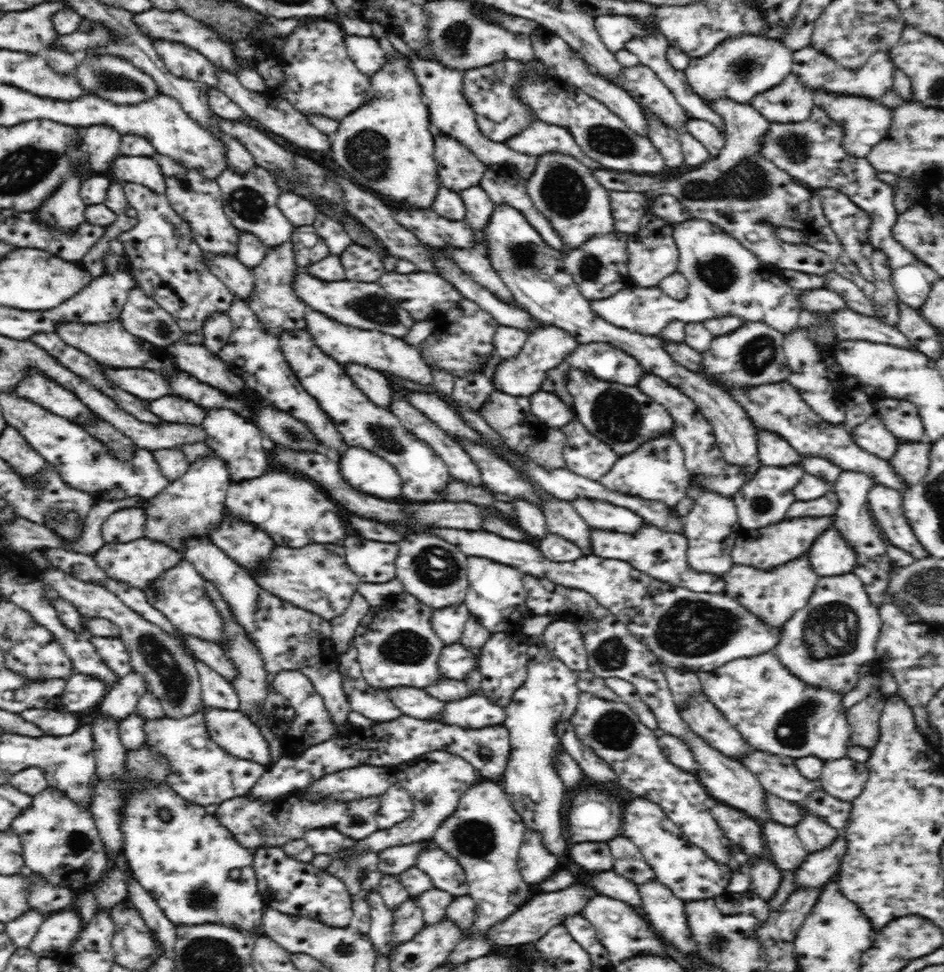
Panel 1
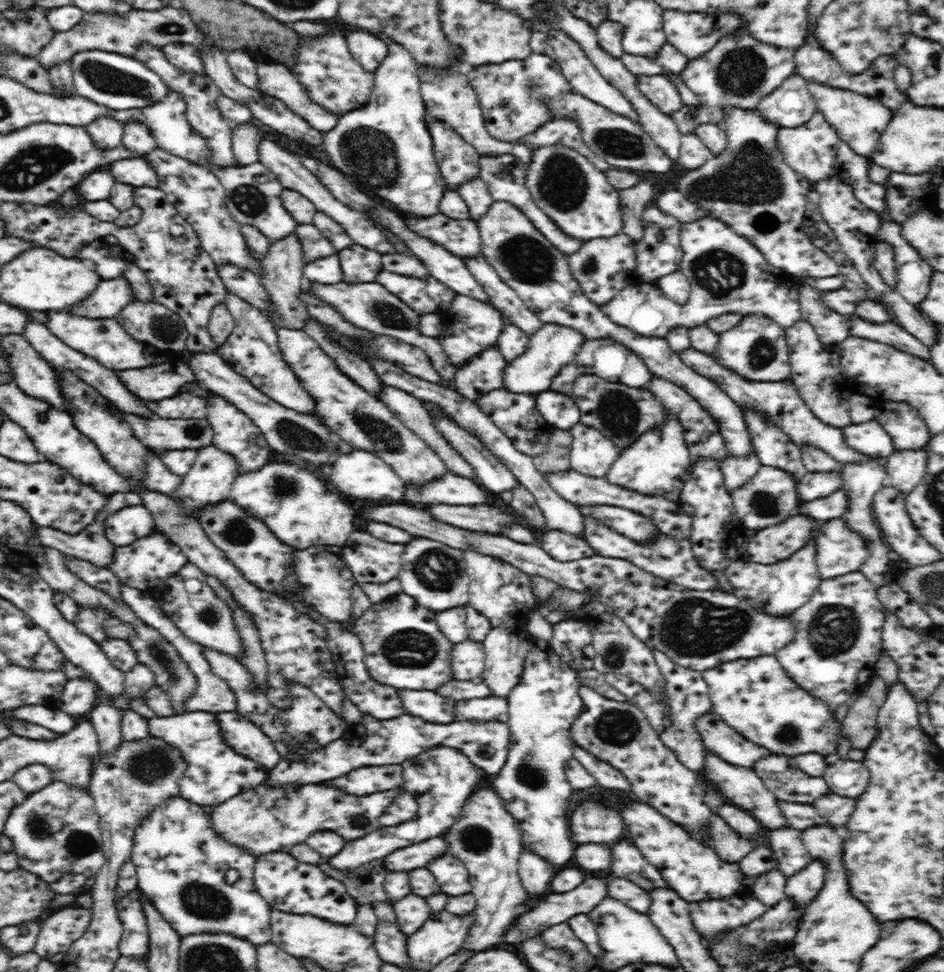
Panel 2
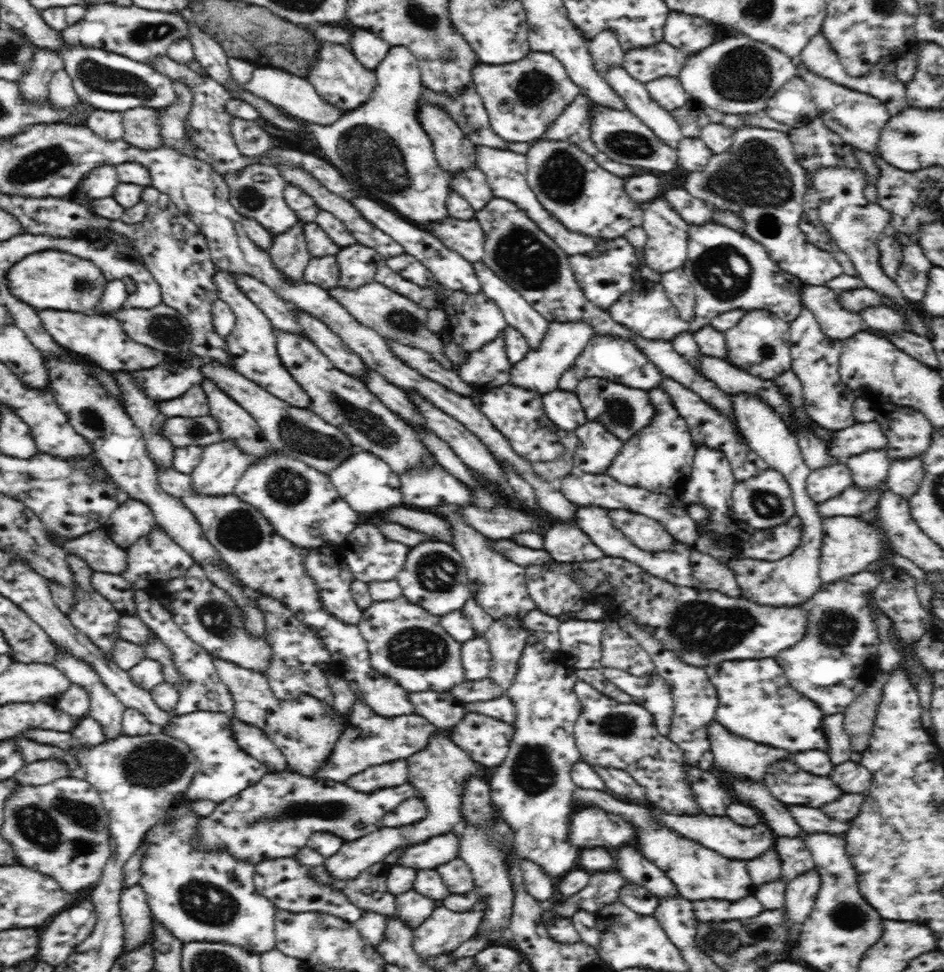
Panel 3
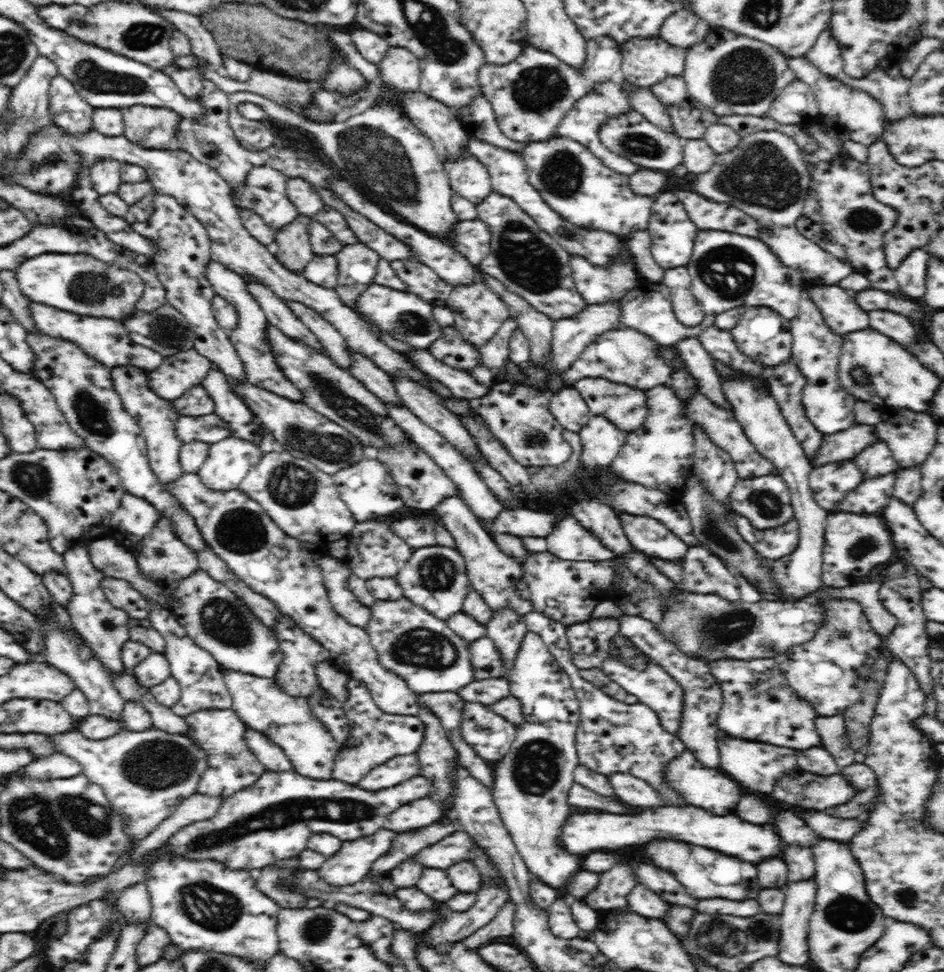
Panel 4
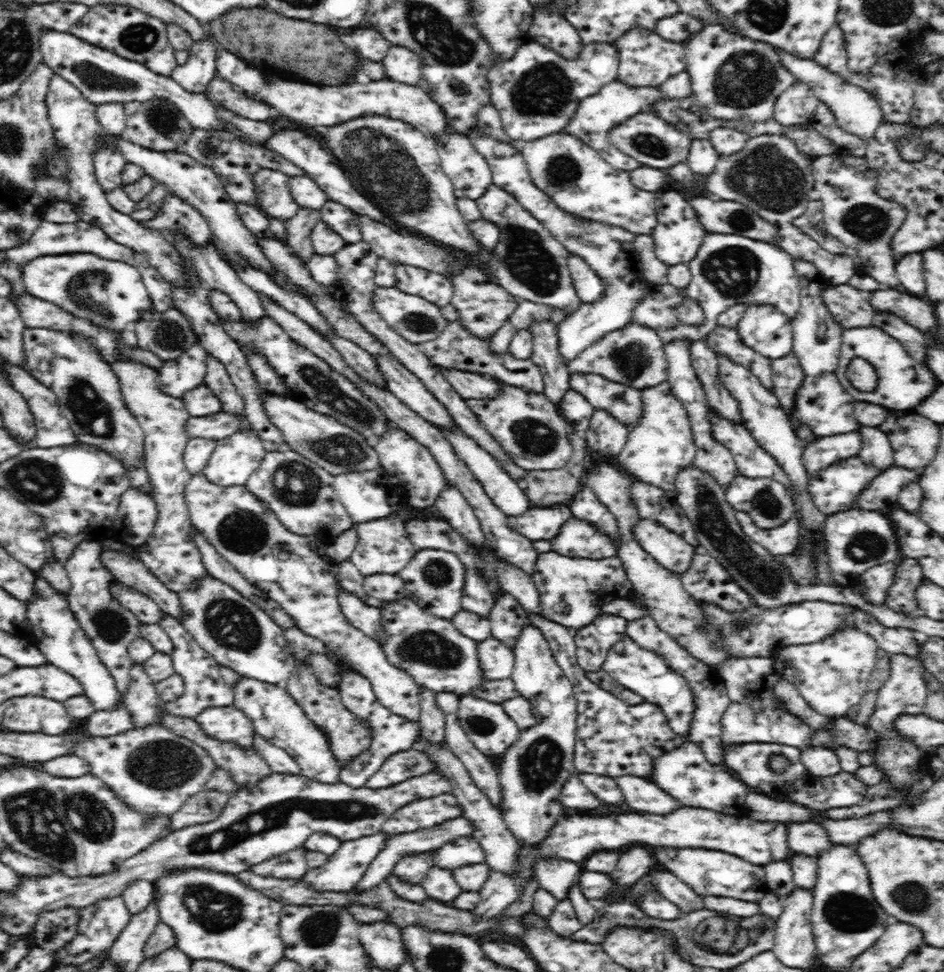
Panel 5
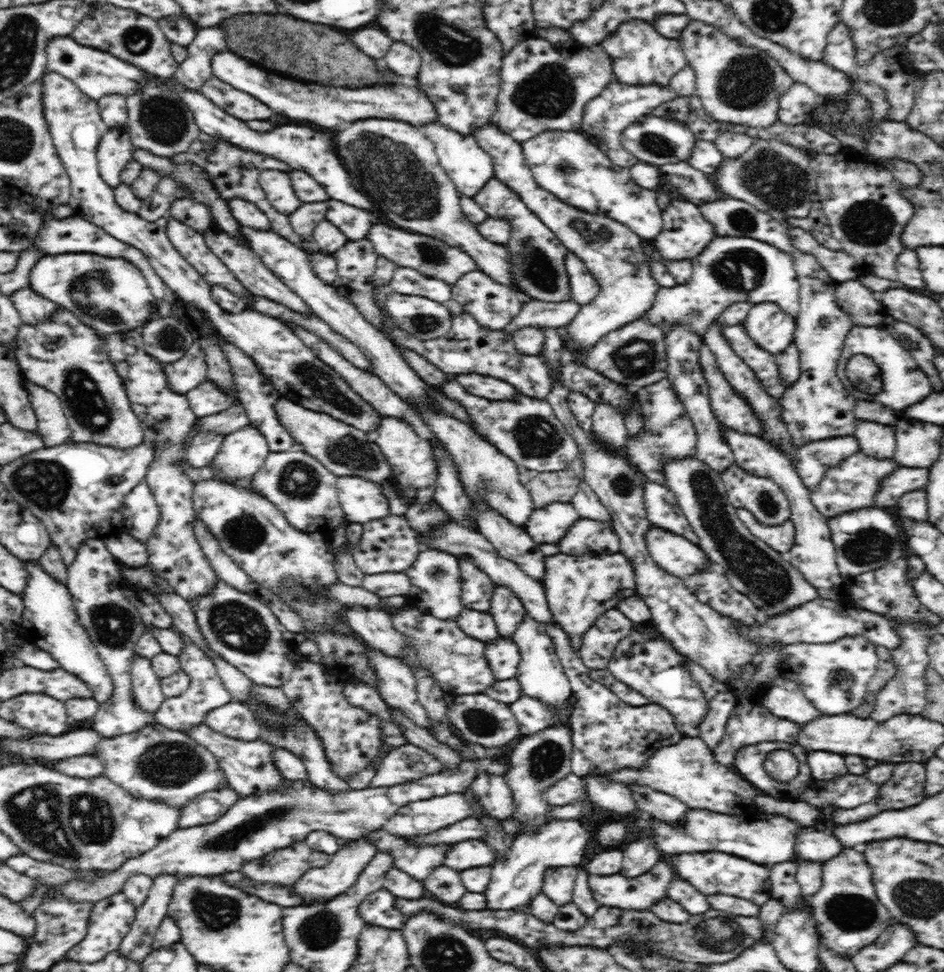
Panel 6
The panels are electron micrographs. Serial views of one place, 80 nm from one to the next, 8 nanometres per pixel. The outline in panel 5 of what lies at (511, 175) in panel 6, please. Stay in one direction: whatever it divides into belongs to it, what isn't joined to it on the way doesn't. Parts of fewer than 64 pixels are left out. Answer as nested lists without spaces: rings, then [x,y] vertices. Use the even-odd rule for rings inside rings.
[[[475,129],[466,135],[471,146],[486,159],[492,173],[492,182],[509,192],[548,232],[552,232],[556,240],[560,240],[569,253],[582,257],[604,281],[604,294],[600,300],[582,303],[576,312],[566,315],[557,325],[558,351],[562,361],[568,364],[608,332],[624,328],[631,322],[632,309],[650,284],[641,271],[641,260],[633,247],[635,235],[617,226],[584,220],[558,210],[554,201],[532,182],[526,160],[509,142],[494,140]]]

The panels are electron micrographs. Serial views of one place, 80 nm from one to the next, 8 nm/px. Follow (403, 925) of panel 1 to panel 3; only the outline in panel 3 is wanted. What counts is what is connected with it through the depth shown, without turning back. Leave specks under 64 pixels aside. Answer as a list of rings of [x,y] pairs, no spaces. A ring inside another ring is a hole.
[[[413,888],[395,898],[396,911],[408,928],[420,926],[436,908],[436,902]]]

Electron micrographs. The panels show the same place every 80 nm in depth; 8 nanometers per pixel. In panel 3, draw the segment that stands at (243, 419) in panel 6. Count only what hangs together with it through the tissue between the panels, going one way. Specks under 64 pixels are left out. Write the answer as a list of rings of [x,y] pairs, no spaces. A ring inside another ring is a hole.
[[[210,416],[197,418],[168,417],[162,424],[162,437],[170,439],[175,448],[208,446],[222,441],[220,426]]]

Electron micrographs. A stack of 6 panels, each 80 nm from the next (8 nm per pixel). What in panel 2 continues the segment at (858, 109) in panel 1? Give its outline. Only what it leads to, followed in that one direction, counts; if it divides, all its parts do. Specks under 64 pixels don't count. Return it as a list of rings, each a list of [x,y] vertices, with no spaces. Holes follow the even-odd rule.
[[[808,80],[808,82],[808,90],[815,99],[817,110],[822,112],[828,123],[836,129],[836,133],[843,142],[847,142],[852,147],[852,150],[861,157],[870,156],[880,140],[882,131],[888,126],[893,112],[878,99],[850,90],[832,88],[811,80]]]

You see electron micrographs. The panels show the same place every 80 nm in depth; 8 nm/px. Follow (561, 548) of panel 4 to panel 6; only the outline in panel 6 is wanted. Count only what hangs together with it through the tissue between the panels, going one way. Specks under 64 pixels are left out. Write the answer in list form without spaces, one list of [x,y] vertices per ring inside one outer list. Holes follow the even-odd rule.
[[[580,519],[558,542],[559,549],[567,555],[590,557],[608,556],[619,552],[619,536],[610,522]]]

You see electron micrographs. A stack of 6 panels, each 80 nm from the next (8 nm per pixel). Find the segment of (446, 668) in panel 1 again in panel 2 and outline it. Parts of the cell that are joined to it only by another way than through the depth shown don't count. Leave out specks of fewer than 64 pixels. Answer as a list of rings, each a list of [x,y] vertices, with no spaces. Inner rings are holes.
[[[463,641],[449,652],[449,665],[453,678],[461,681],[479,681],[484,672],[483,643]]]

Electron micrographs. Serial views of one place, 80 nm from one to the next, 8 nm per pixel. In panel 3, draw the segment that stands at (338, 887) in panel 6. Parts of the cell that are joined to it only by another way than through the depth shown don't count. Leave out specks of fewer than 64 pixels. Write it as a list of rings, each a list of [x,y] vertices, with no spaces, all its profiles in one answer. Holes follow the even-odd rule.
[[[430,728],[424,741],[424,748],[407,758],[407,782],[416,789],[416,797],[424,801],[427,808],[426,816],[414,824],[407,824],[403,827],[382,826],[375,832],[360,837],[359,840],[345,841],[338,853],[330,856],[324,864],[326,871],[334,880],[356,880],[360,872],[383,862],[388,854],[394,853],[398,848],[412,847],[434,836],[450,833],[452,828],[463,820],[460,806],[462,806],[464,782],[470,776],[479,776],[480,766],[467,752],[456,746],[448,736],[440,733],[440,730],[436,728]]]

